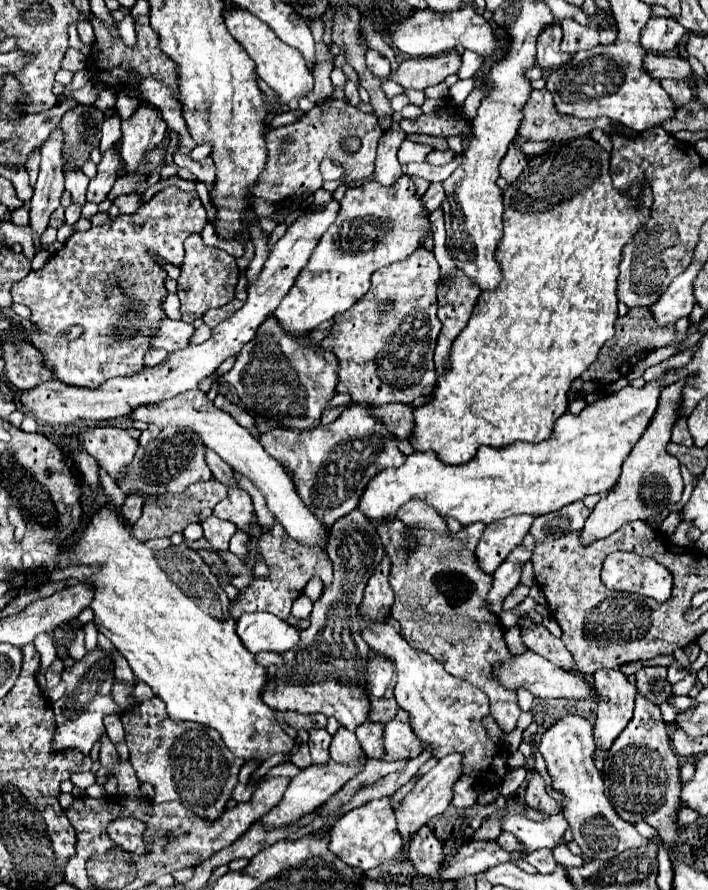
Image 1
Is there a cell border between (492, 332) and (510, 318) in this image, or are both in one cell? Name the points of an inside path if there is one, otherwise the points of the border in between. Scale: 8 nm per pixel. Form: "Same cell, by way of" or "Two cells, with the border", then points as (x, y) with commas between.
Same cell, by way of (500, 328)

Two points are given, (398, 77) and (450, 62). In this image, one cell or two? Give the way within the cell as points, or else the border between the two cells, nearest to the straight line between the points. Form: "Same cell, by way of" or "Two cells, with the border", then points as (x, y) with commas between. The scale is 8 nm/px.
Same cell, by way of (450, 58)

